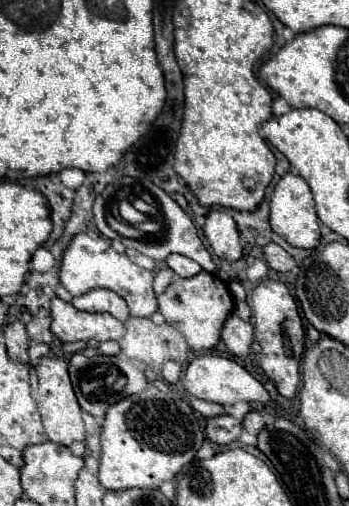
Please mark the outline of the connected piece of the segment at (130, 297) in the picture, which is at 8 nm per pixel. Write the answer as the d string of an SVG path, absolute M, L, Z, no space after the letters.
M77 233L67 251L63 253L63 263L59 269L61 285L73 295L83 295L95 287L105 287L121 295L131 311L131 317L151 317L157 311L157 297L153 293L153 273L135 265L125 253L117 253L111 241L103 235Z

